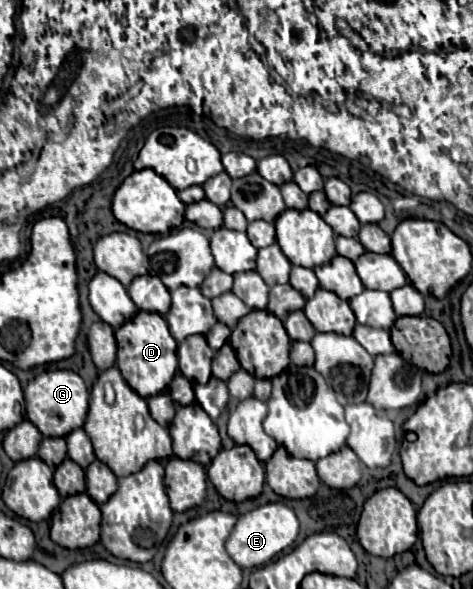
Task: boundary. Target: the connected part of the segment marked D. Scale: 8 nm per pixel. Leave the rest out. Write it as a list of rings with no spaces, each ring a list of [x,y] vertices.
[[[138,312],[130,322],[122,324],[116,330],[118,340],[118,368],[130,388],[142,394],[142,398],[150,398],[160,394],[168,388],[172,378],[178,372],[178,358],[176,358],[176,342],[166,326],[166,320],[156,312]]]

